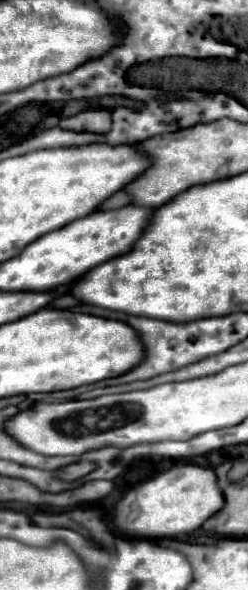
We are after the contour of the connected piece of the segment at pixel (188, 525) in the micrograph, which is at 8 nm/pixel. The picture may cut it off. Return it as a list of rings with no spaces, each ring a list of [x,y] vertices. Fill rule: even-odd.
[[[179,463],[169,471],[135,485],[115,505],[115,527],[127,537],[169,539],[199,529],[225,505],[213,467]]]

